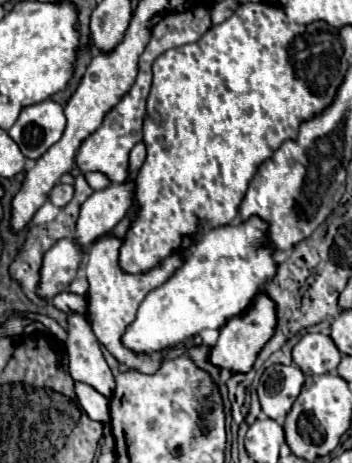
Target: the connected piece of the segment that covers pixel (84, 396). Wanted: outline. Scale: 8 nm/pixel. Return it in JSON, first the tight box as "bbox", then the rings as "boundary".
{"bbox":[76,382,110,422],"boundary":[[[76,382],[76,396],[80,400],[80,406],[86,410],[86,414],[92,418],[92,420],[98,420],[98,422],[106,422],[106,418],[110,416],[108,414],[108,400],[98,394],[92,386],[88,384],[82,384],[82,382]]]}

